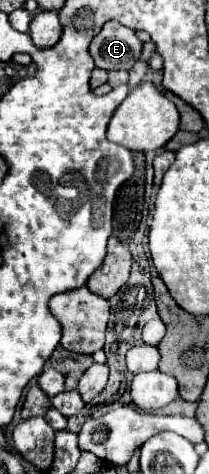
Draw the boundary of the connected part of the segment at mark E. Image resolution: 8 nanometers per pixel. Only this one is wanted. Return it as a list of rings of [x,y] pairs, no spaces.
[[[108,20],[100,34],[90,42],[90,56],[94,58],[94,64],[102,70],[130,70],[132,64],[140,58],[140,52],[142,52],[142,42],[136,38],[136,32],[122,26],[120,22],[116,20]]]

